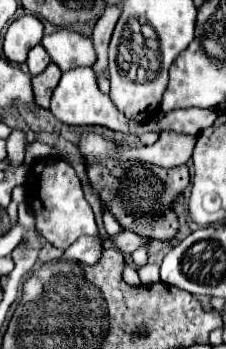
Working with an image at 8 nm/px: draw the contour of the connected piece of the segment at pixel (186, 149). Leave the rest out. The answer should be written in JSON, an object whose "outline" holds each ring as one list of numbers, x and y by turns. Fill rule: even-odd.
{"outline":[[162,131,154,145,124,149,114,157,118,161,142,161,142,163,152,163,158,167,176,167,186,163,192,157,194,145,196,145,194,135]]}

